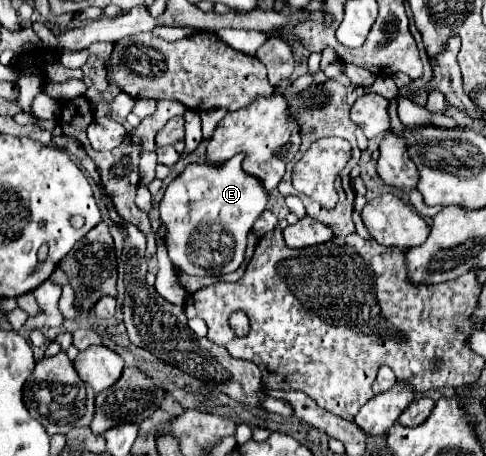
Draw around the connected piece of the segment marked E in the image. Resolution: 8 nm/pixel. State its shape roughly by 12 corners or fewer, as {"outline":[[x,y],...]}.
{"outline":[[238,153],[190,163],[160,219],[172,263],[218,277],[244,261],[268,203]]}

